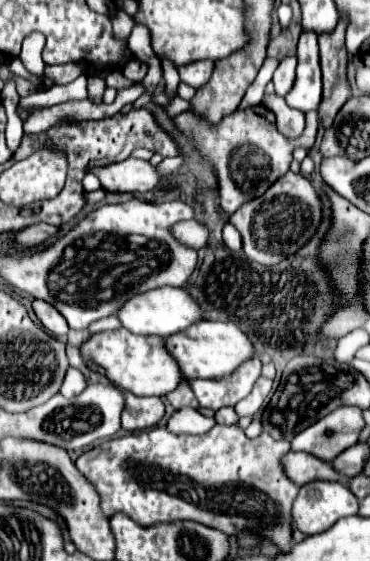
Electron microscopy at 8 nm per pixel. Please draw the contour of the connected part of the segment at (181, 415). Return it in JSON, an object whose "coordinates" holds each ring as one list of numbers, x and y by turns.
{"coordinates":[[182,407,178,411,174,411,174,415,168,419,168,431,180,435,180,433,192,433,192,435,198,435,198,433,206,433,210,431,216,421,210,419,210,417,204,417,200,415,196,409,192,407]]}

